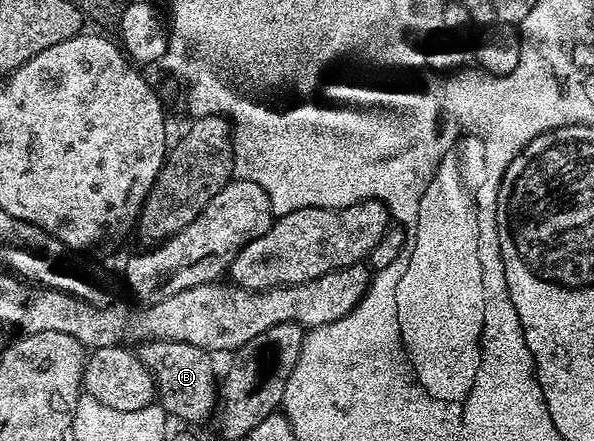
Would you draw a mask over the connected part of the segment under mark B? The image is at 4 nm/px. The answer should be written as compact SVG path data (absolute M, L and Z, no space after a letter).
M149 340L138 345L139 357L155 377L157 385L157 400L166 410L168 417L188 420L191 424L199 424L211 416L211 411L217 408L217 376L215 380L215 364L212 353L203 348L193 346L189 342L173 340Z

